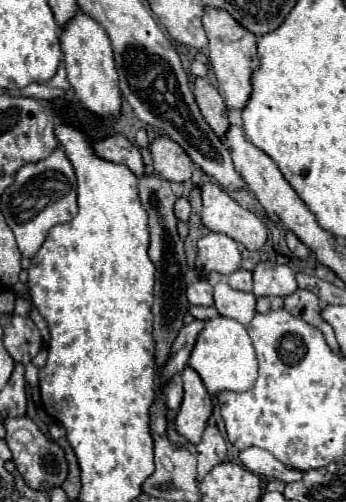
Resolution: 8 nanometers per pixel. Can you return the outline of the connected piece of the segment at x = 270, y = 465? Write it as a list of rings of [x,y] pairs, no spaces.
[[[247,448],[245,452],[239,454],[239,460],[243,462],[247,470],[265,478],[279,478],[285,482],[295,482],[303,476],[299,470],[287,468],[285,464],[275,460],[275,456],[271,456],[267,450],[261,450],[261,448]]]

